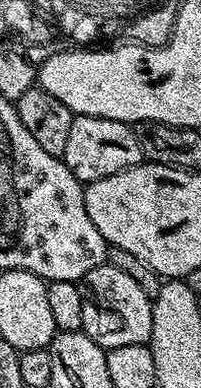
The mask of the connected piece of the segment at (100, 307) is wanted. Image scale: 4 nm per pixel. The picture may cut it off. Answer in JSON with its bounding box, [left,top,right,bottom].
[80,263,152,351]

